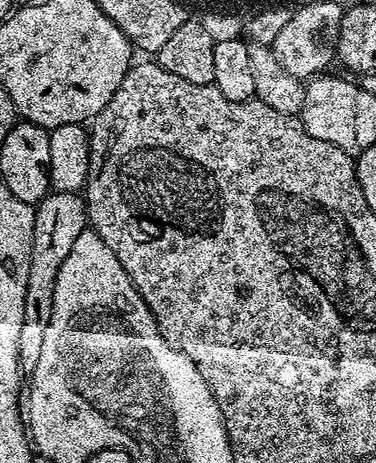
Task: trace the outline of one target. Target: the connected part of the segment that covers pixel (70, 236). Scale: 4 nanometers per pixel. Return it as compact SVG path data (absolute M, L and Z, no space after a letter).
M53 191L35 205L35 209L30 274L26 282L26 306L20 339L20 370L24 374L32 373L38 366L38 358L42 354L42 342L46 342L46 326L52 323L58 270L62 270L62 262L70 258L70 250L74 250L78 234L82 234L89 227L88 209L77 193Z

